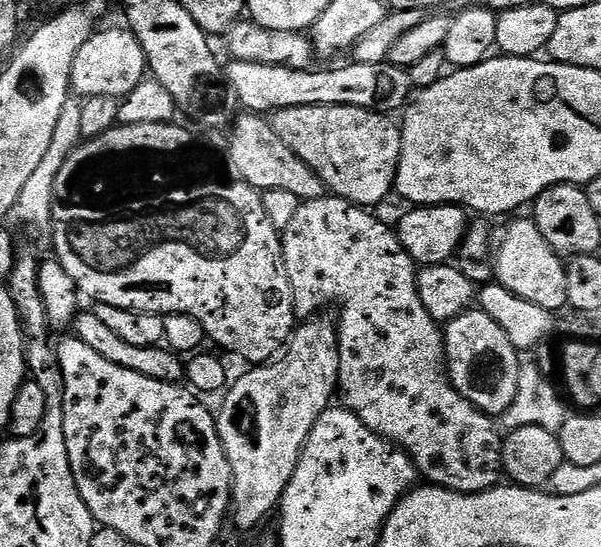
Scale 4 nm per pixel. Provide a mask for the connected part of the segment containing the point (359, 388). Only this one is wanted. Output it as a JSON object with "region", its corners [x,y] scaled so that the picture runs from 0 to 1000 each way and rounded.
{"region":[[[539,358],[506,369],[494,380],[494,397],[468,424],[471,439],[471,473],[478,503],[484,506],[484,523],[491,530],[491,550],[496,565],[511,572],[511,578],[524,578],[532,572],[536,559],[544,559],[549,552],[564,558],[564,581],[561,580],[561,601],[564,607],[564,702],[561,707],[561,728],[572,750],[587,753],[624,793],[634,795],[644,806],[657,810],[669,819],[689,845],[692,861],[699,868],[705,867],[712,883],[737,888],[744,896],[759,896],[769,903],[792,903],[802,896],[819,896],[820,890],[832,887],[839,872],[837,863],[837,803],[839,795],[830,793],[824,781],[825,766],[819,759],[805,757],[795,750],[789,739],[760,709],[744,689],[740,675],[740,642],[737,636],[737,603],[732,590],[714,578],[714,570],[700,556],[697,539],[697,505],[694,499],[694,481],[684,472],[681,461],[667,446],[659,422],[631,399],[622,399],[616,382],[589,377],[586,369],[576,369],[571,362],[556,358]]]}

